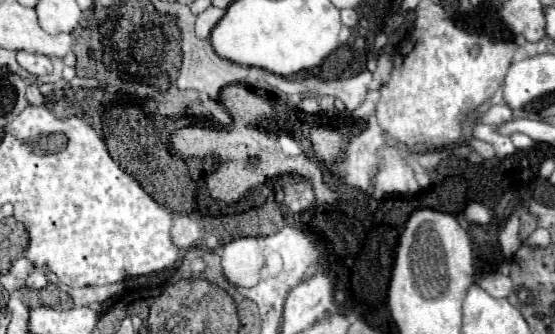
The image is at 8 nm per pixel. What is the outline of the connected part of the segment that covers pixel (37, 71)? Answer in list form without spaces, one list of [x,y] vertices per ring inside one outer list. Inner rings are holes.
[[[17,51],[17,63],[35,77],[43,77],[53,71],[53,63],[43,55],[31,55],[25,51]]]

